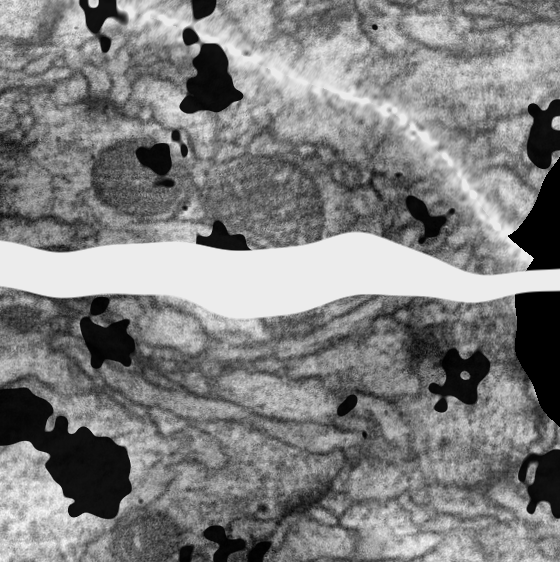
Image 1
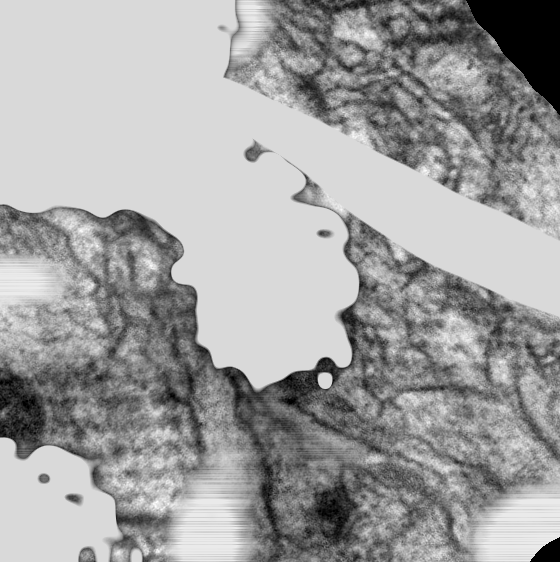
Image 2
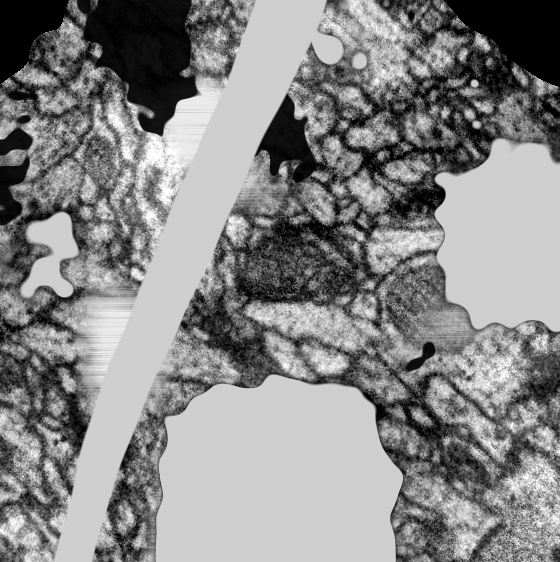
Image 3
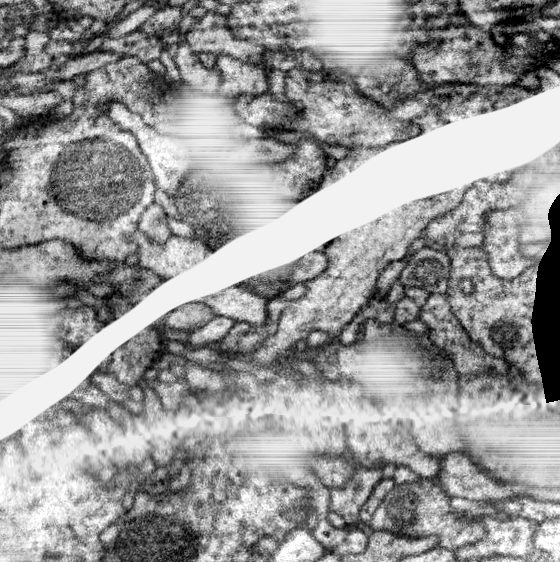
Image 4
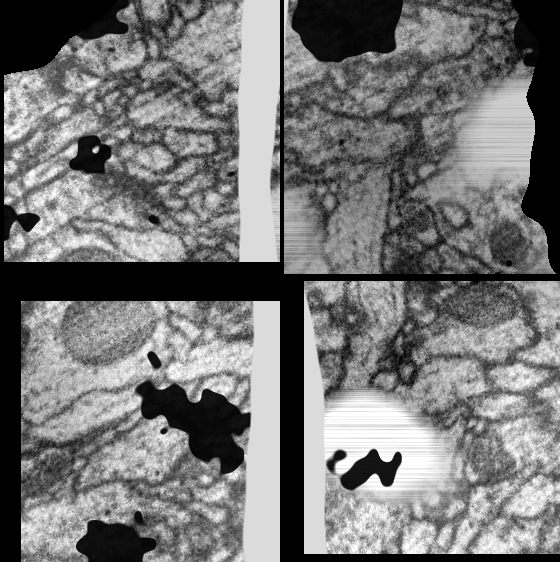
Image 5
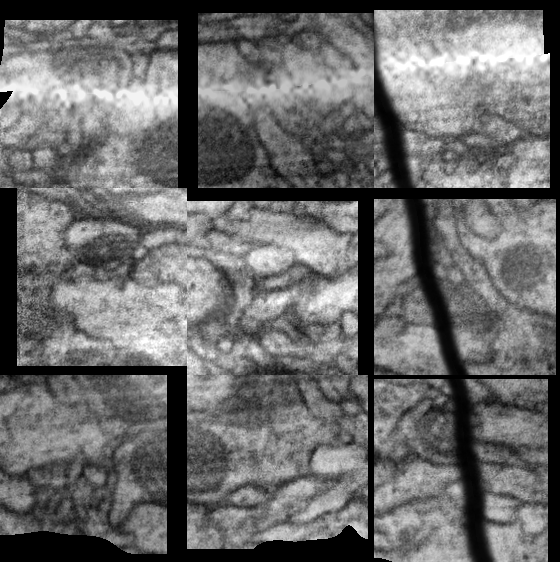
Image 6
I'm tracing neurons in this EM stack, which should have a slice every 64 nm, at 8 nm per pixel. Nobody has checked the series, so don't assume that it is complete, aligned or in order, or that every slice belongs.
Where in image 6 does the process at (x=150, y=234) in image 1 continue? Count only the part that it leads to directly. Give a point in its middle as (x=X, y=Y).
(x=313, y=243)

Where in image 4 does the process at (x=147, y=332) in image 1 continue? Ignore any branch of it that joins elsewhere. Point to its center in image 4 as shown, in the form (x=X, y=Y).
(x=185, y=316)

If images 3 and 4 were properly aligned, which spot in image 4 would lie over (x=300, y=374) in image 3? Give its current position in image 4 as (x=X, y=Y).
(x=181, y=338)

